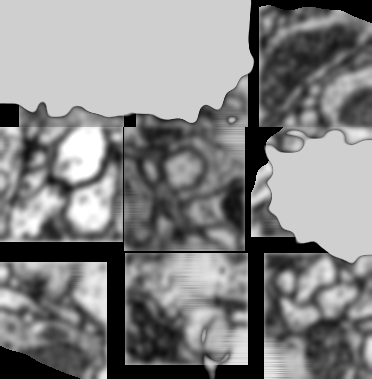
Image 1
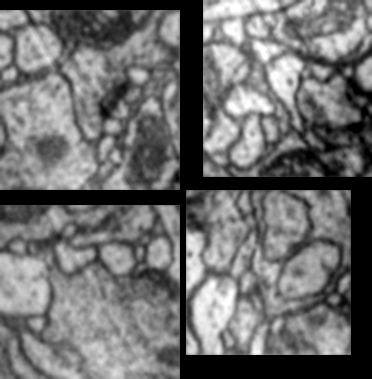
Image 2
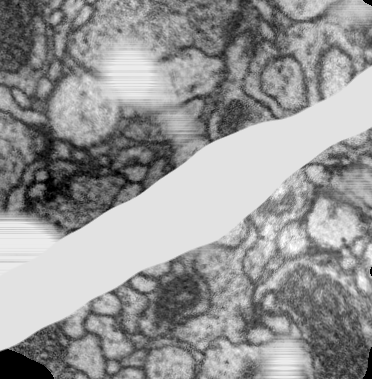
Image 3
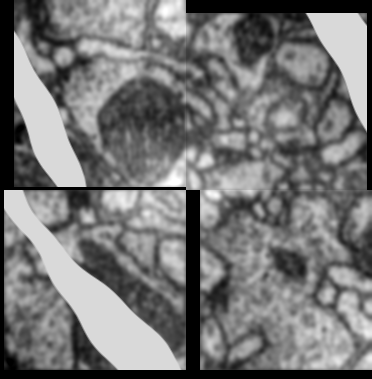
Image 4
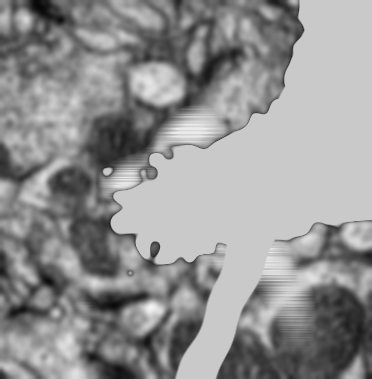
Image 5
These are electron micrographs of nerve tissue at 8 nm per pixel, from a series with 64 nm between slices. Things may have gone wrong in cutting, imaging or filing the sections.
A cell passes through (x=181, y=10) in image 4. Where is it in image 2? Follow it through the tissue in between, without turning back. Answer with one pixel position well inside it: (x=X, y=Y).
(x=37, y=47)

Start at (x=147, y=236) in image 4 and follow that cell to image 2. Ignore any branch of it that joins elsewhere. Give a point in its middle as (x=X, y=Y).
(x=127, y=330)

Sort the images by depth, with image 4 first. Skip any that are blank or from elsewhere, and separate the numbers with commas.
4, 5, 3, 1, 2

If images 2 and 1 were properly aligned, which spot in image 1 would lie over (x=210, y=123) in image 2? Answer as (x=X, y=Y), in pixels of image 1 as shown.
(x=339, y=311)

